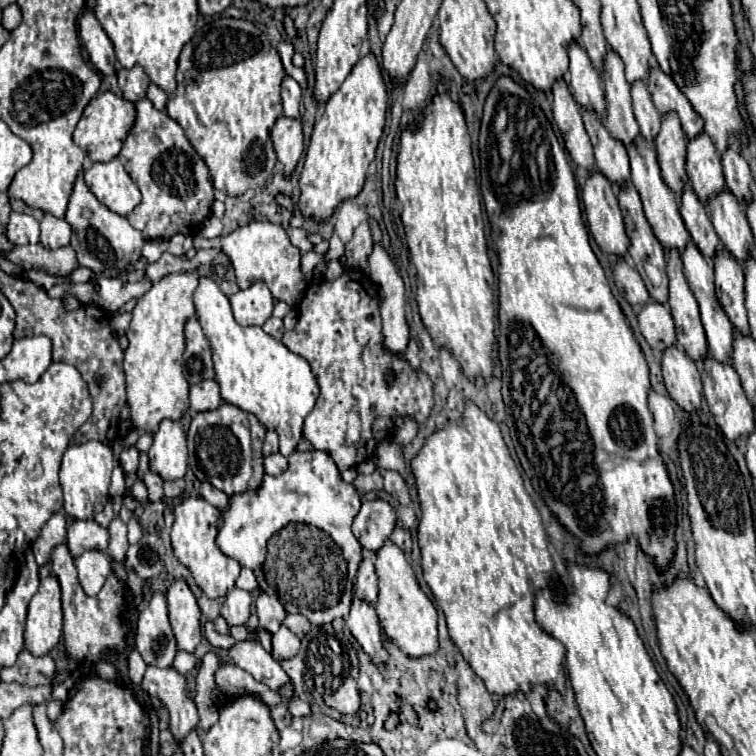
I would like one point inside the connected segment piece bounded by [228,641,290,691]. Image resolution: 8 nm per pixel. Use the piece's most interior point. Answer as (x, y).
(250, 656)

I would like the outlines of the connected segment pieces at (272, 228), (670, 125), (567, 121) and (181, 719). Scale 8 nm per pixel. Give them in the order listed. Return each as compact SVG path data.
M252 219L250 223L236 227L232 233L214 239L212 247L226 253L230 265L234 267L236 283L240 289L250 287L254 281L264 281L270 287L274 299L286 301L288 305L300 303L306 291L306 281L300 271L300 251L290 243L282 225Z
M668 111L662 115L662 129L656 135L658 161L662 167L662 177L670 185L670 189L680 195L684 177L686 177L686 143L688 137L680 127L680 119L676 111Z
M558 79L552 85L552 111L554 111L554 121L564 137L566 149L576 161L576 165L586 167L586 171L594 171L594 153L590 145L590 137L586 135L582 115L580 115L580 105L574 101L566 79Z
M146 669L142 679L142 689L156 695L170 711L170 731L180 743L184 737L196 729L198 711L192 697L186 691L186 679L174 669Z

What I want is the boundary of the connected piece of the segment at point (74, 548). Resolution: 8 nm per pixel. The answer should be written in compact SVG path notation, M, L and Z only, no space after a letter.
M92 519L74 521L68 527L66 543L68 543L68 549L70 549L72 557L78 557L84 551L92 551L92 549L106 551L106 547L108 547L108 529L100 527Z

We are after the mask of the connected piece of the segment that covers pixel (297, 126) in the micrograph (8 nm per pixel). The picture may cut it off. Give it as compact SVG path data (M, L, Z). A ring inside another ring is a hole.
M280 115L270 131L272 141L274 141L274 149L278 153L278 161L284 163L284 173L290 175L304 151L304 143L302 143L302 123L300 119L290 119Z

